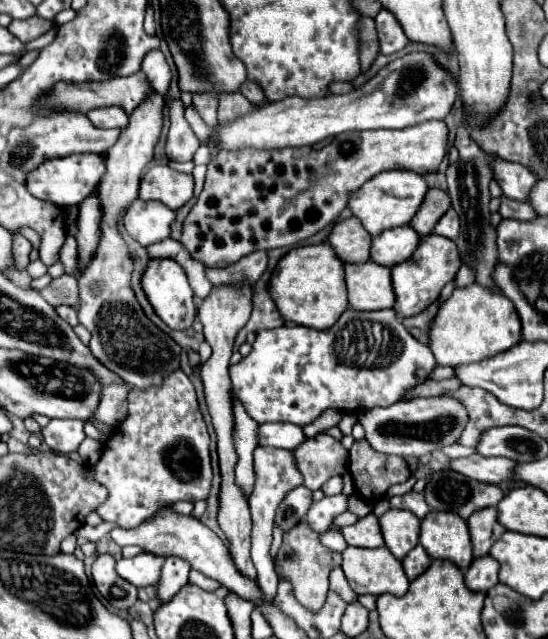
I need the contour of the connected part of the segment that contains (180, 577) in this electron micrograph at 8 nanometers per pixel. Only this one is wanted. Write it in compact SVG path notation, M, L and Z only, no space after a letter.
M169 556L165 560L165 566L161 570L161 578L159 578L159 600L165 604L169 602L187 582L189 582L189 564L183 558L177 556Z

